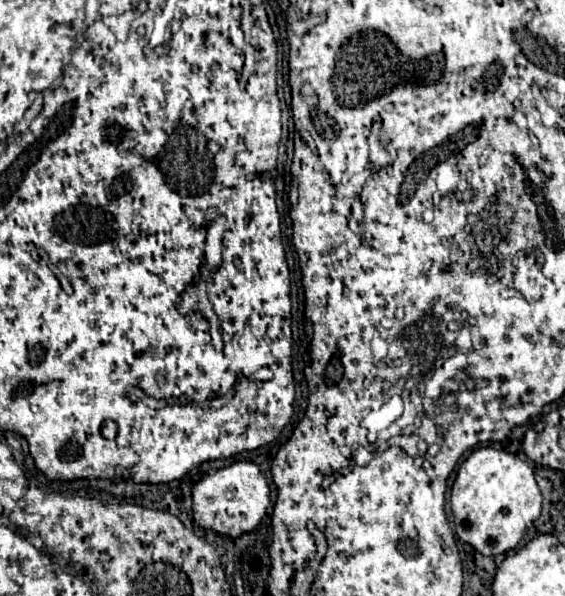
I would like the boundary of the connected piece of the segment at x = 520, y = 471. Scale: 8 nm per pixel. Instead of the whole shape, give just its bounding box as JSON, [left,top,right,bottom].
[450,447,542,557]

